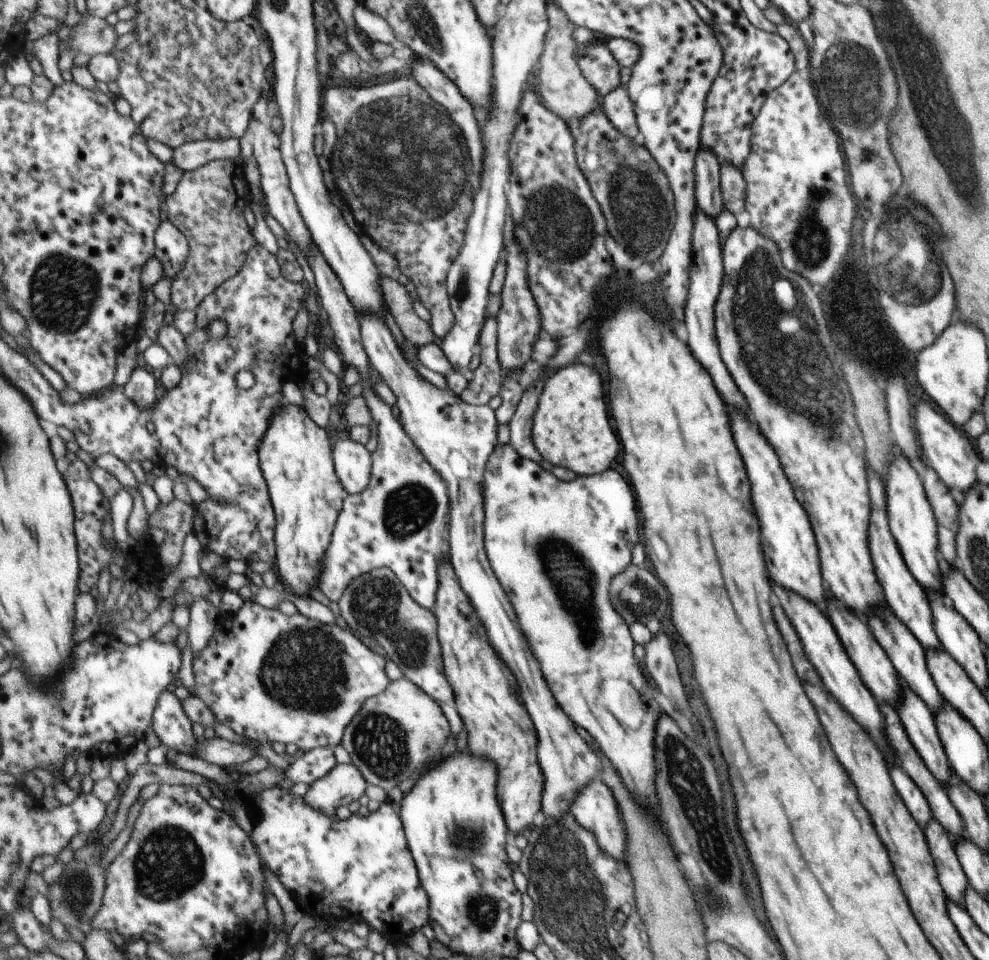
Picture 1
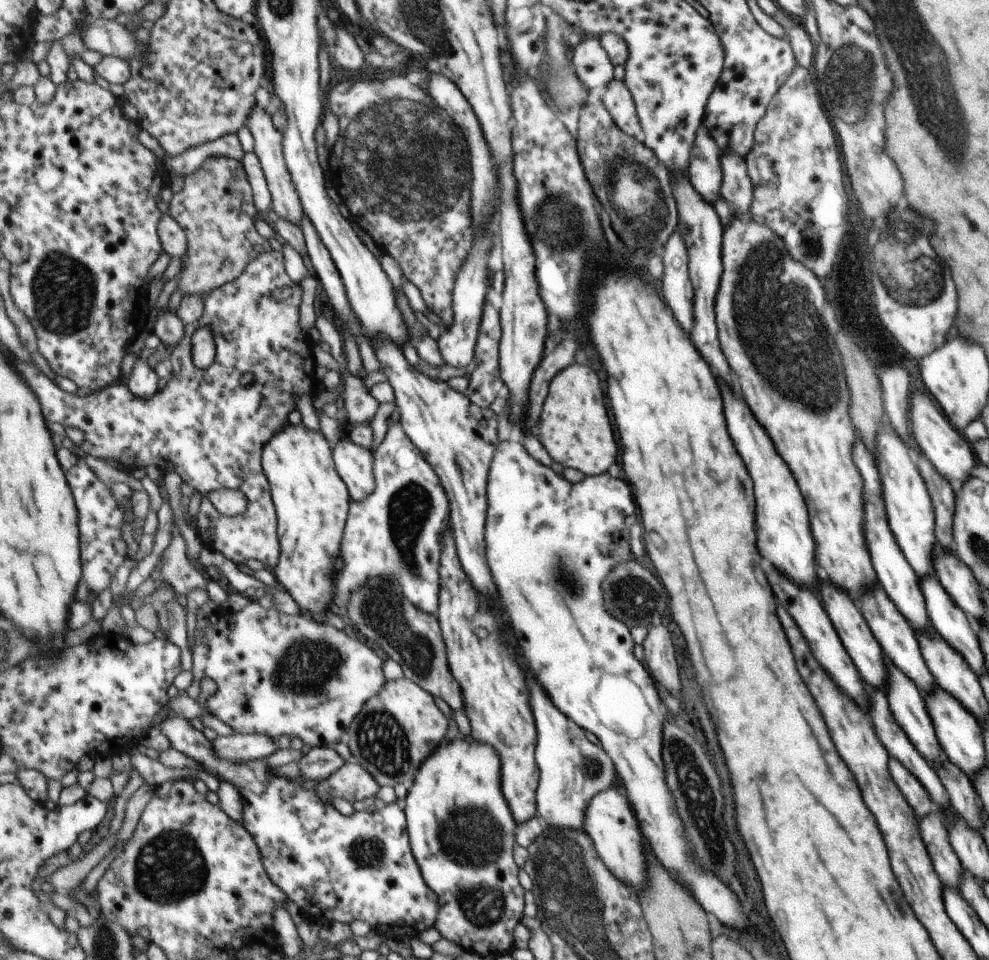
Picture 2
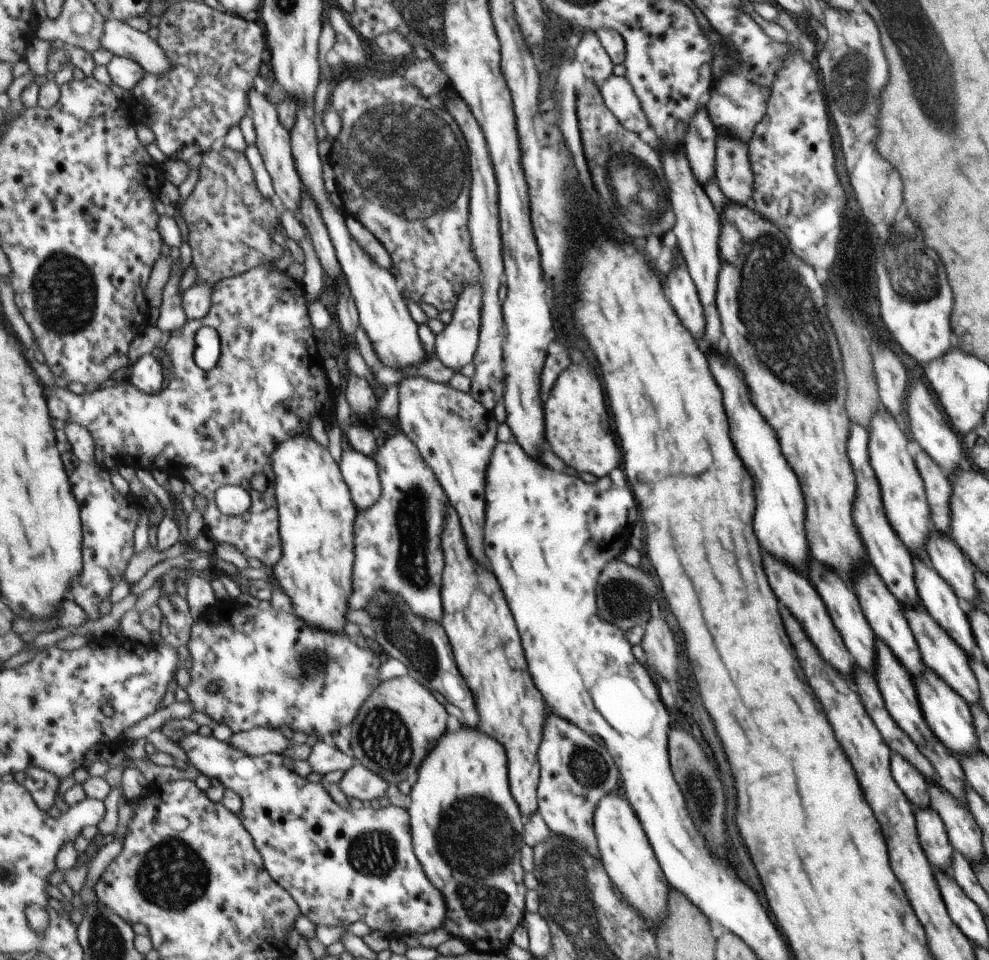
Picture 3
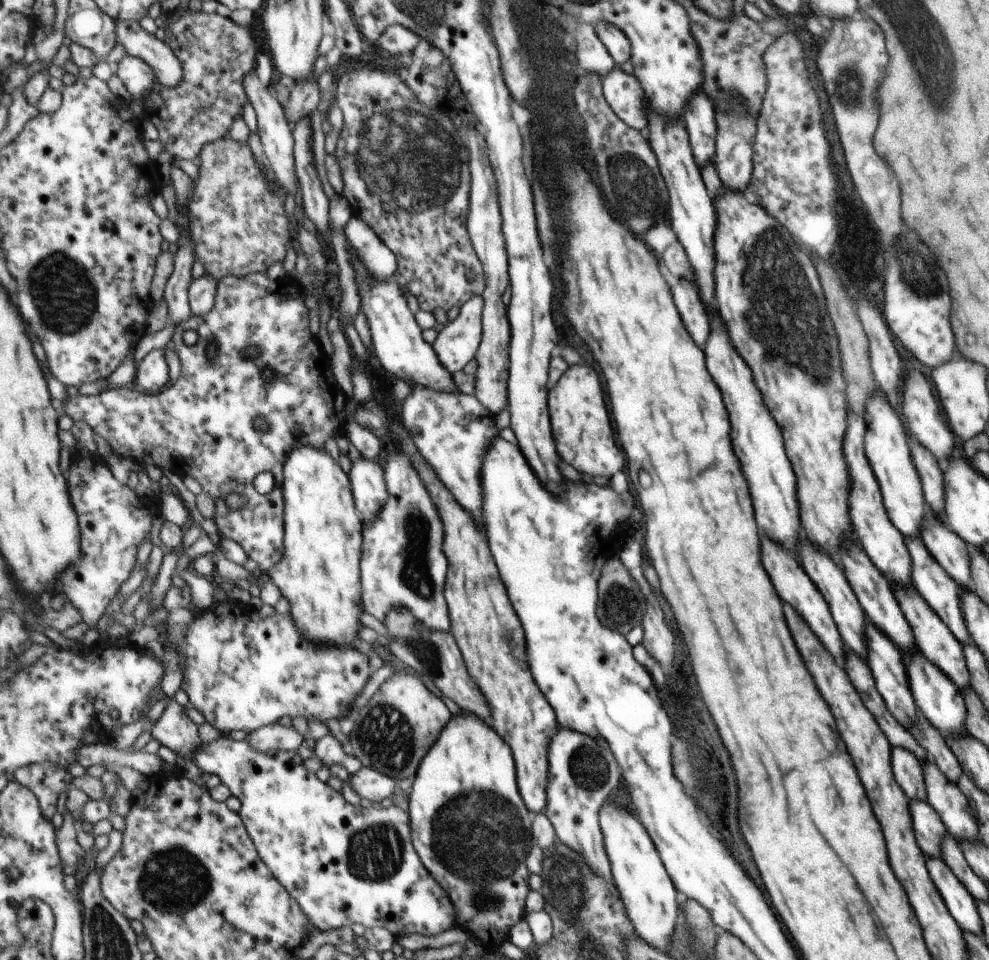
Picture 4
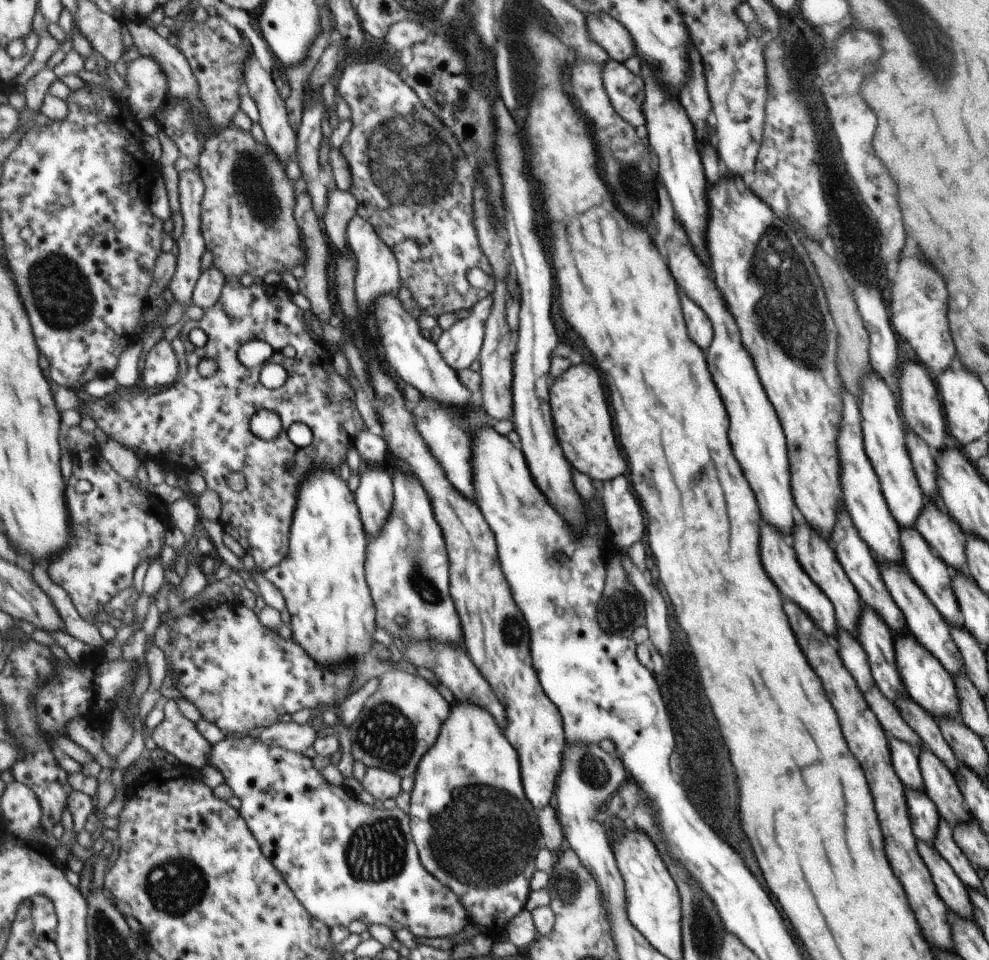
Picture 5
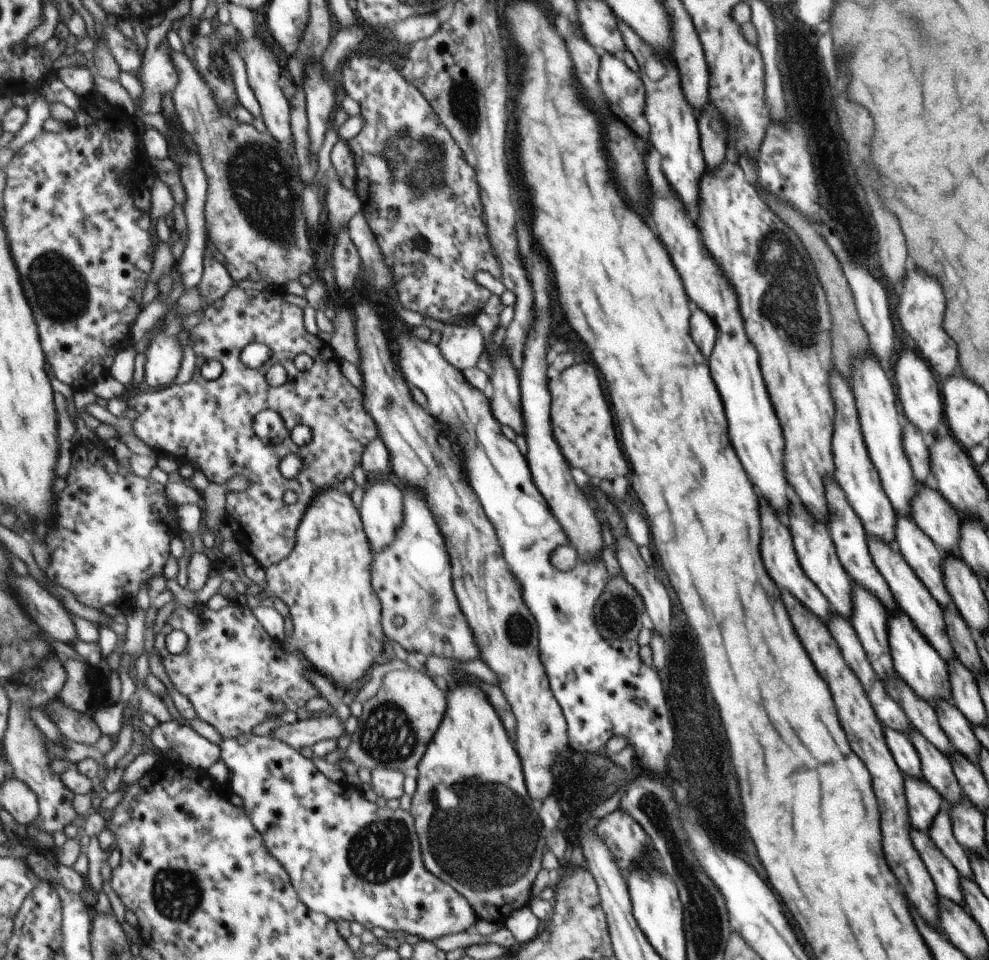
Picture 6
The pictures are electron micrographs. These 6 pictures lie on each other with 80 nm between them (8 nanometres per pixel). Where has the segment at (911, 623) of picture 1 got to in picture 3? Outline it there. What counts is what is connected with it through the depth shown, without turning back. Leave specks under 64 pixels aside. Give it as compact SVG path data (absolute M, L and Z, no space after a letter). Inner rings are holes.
M855 424L855 432L851 432L851 444L846 444L846 452L851 452L850 464L855 464L855 472L859 472L859 504L854 504L854 509L855 520L859 520L859 532L863 532L862 543L867 544L865 558L875 572L882 577L886 587L890 589L903 608L921 607L915 582L913 556L899 540L885 516L881 486L878 484L869 462L867 441L867 430L861 425Z

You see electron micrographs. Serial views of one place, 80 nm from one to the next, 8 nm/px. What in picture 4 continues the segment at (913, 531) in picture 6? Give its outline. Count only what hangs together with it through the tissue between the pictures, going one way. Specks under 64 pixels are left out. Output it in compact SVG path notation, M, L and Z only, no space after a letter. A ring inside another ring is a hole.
M920 537L905 538L906 549L910 553L910 561L913 566L910 568L910 584L915 587L919 596L925 600L929 608L949 628L951 634L961 643L973 645L971 637L967 632L962 610L960 607L959 587L956 582L935 562L935 559L927 552Z

